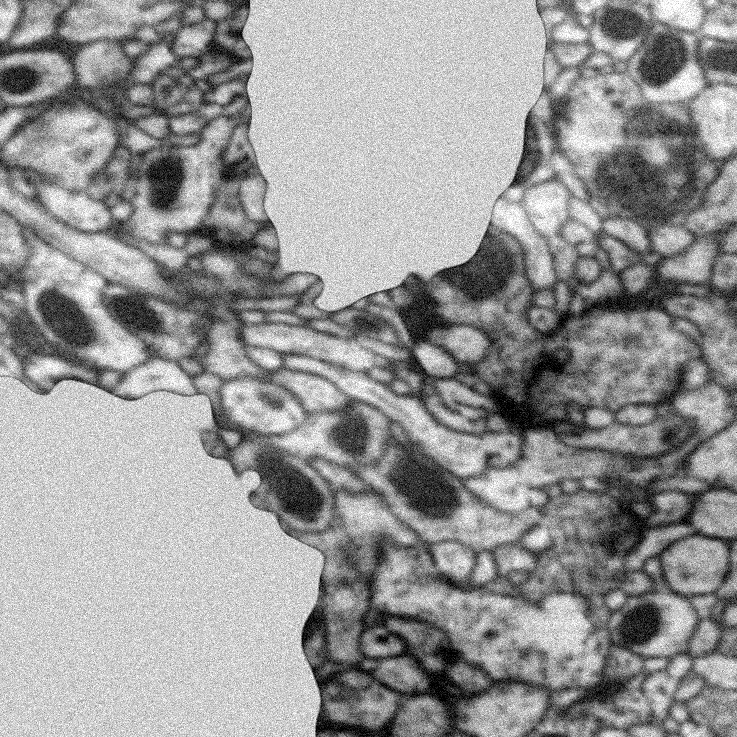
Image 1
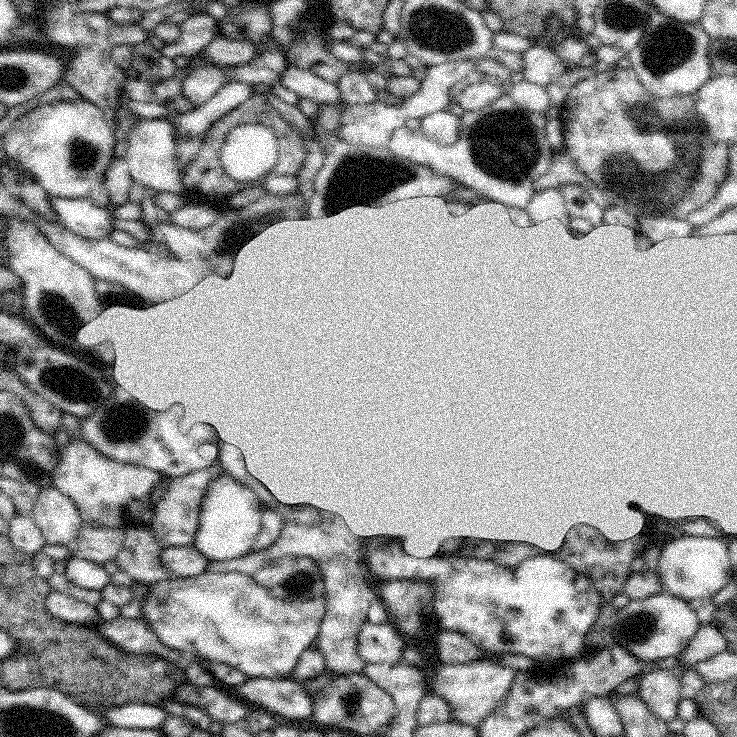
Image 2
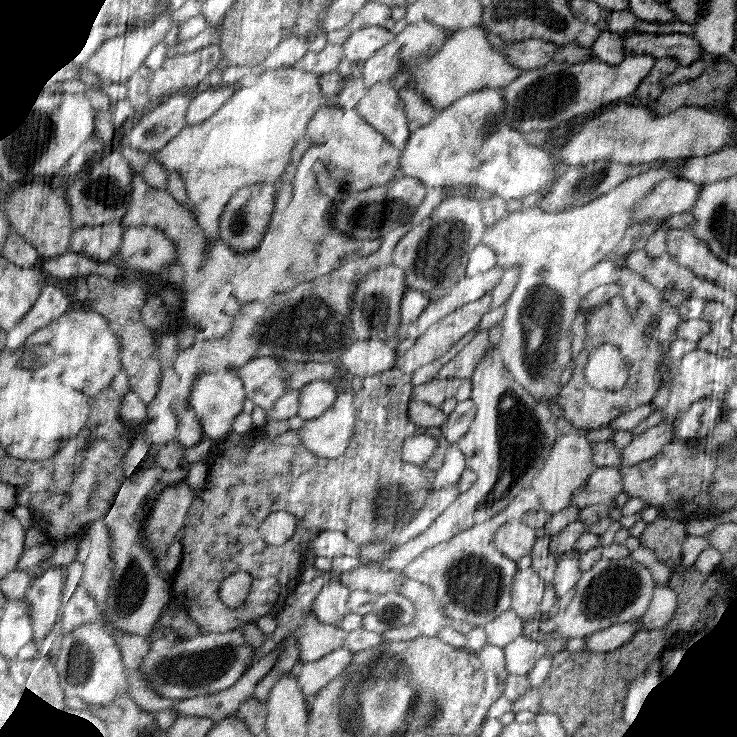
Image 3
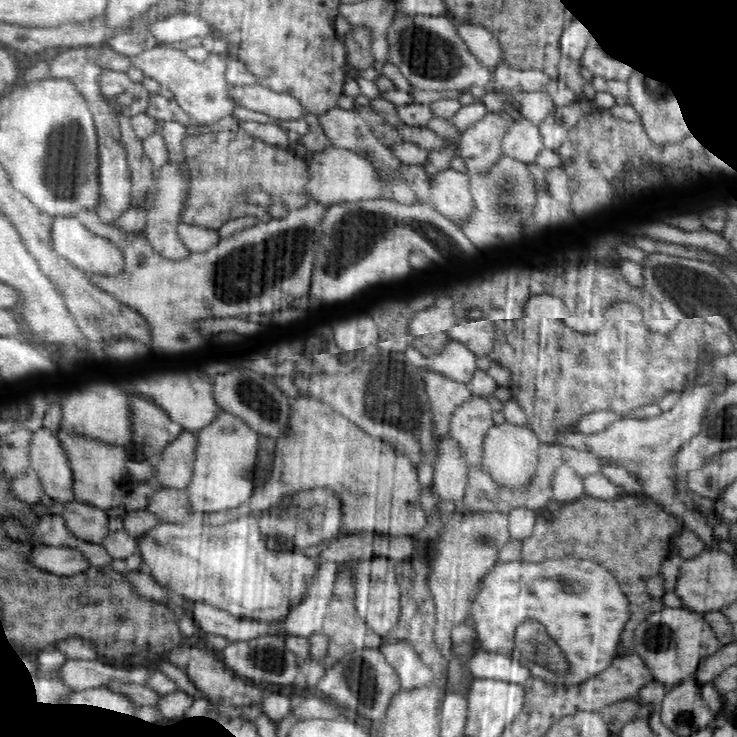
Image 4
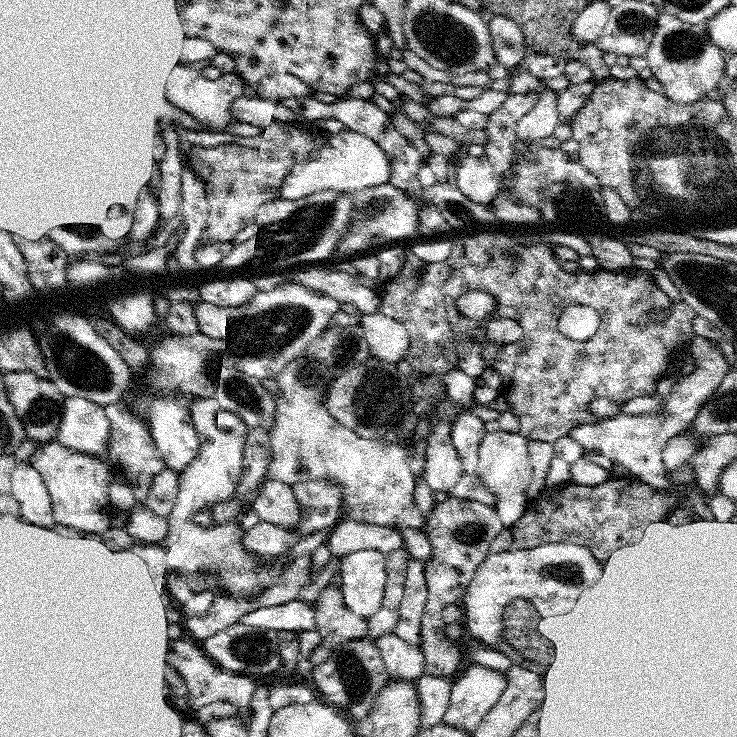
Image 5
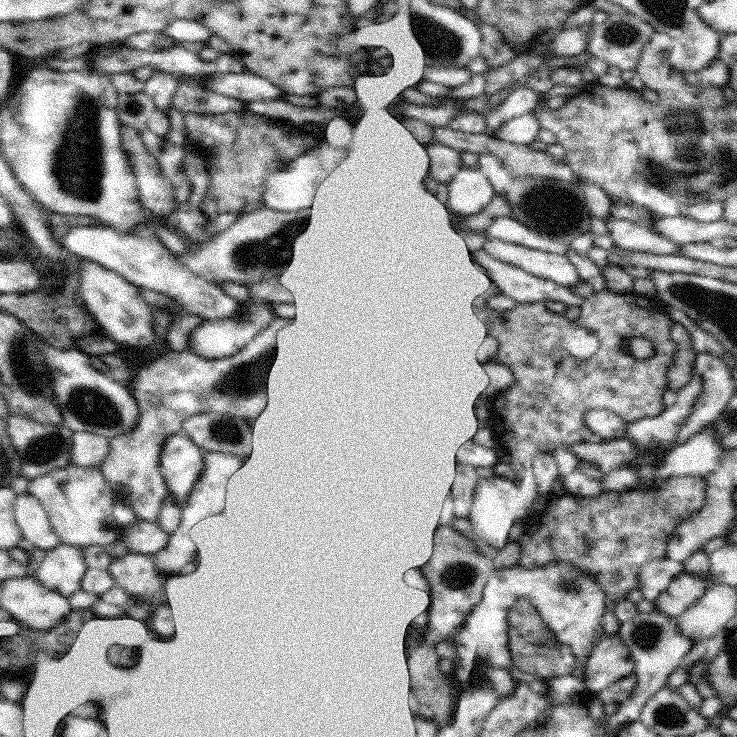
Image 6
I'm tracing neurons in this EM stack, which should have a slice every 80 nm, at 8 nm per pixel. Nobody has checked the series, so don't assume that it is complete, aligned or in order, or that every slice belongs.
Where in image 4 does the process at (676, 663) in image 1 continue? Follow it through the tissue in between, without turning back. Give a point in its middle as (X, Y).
(683, 710)

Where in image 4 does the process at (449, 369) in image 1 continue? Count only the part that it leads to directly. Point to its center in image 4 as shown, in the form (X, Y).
(455, 360)

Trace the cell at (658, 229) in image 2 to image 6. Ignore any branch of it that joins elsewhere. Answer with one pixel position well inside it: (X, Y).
(657, 201)

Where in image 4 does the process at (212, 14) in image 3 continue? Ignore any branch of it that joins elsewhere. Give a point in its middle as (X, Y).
(80, 675)

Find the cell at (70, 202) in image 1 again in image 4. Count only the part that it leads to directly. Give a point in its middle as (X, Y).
(74, 242)

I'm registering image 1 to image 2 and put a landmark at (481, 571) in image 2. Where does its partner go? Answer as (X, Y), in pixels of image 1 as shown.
(502, 606)

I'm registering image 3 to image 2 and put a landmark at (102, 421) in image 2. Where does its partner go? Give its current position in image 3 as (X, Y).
(501, 100)

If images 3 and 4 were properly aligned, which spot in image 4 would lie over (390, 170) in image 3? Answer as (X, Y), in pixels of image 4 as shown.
(223, 424)

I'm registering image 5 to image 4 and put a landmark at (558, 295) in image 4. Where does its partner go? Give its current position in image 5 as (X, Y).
(590, 304)

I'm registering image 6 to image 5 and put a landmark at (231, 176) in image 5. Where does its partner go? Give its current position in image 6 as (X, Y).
(228, 154)

